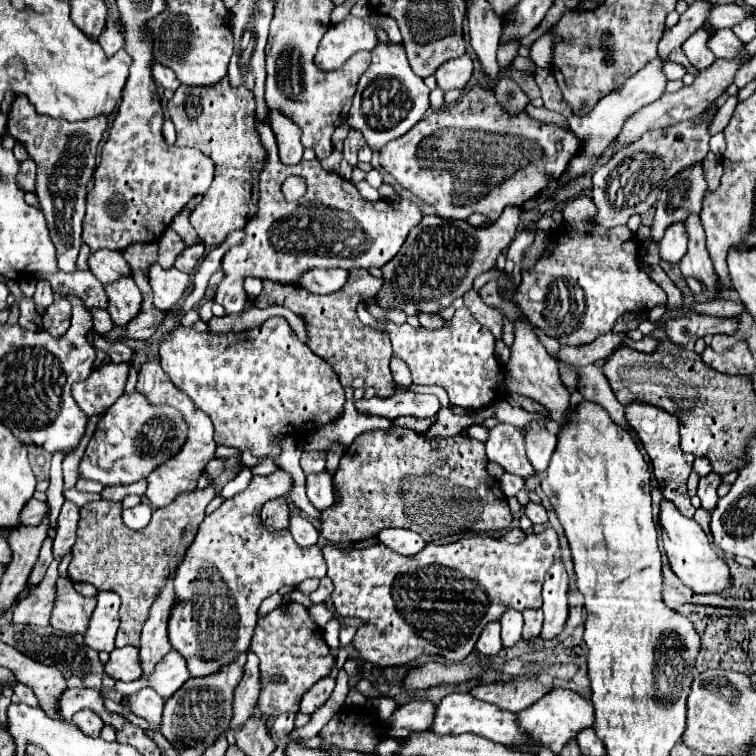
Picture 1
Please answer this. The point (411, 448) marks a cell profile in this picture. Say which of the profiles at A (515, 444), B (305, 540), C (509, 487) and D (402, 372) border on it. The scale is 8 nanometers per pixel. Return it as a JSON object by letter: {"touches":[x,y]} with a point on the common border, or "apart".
{"A":{"touches":[485,452]},"B":{"touches":[319,532]},"C":{"touches":[501,489]},"D":"apart"}

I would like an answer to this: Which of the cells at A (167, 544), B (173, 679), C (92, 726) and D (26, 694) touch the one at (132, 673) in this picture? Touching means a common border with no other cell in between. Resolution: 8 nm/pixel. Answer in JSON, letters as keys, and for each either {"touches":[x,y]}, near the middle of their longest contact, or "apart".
{"A":{"touches":[127,645]},"B":{"touches":[130,680]},"C":"apart","D":"apart"}

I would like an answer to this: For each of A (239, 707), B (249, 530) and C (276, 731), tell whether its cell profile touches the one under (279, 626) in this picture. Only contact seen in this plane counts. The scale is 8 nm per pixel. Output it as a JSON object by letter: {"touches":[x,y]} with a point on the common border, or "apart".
{"A":{"touches":[259,678]},"B":{"touches":[253,633]},"C":{"touches":[282,713]}}

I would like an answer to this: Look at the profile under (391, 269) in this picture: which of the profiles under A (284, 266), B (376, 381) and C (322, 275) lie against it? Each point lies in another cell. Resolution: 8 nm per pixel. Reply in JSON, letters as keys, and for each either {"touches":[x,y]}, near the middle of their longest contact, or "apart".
{"A":{"touches":[404,242]},"B":{"touches":[380,286]},"C":"apart"}

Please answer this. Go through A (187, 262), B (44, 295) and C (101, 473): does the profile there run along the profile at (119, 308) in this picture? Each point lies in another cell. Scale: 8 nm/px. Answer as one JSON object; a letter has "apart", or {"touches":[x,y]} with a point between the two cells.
{"A":"apart","B":"apart","C":"apart"}

